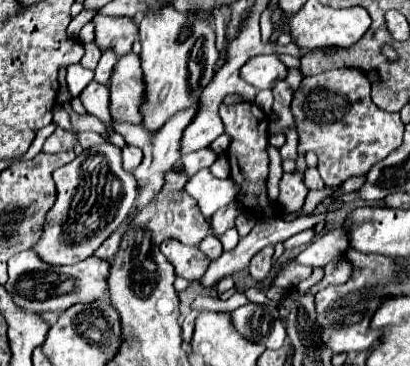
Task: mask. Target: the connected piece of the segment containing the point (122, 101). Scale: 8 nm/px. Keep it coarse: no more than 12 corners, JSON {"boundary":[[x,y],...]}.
{"boundary":[[139,55],[119,59],[109,91],[111,117],[141,123]]}

